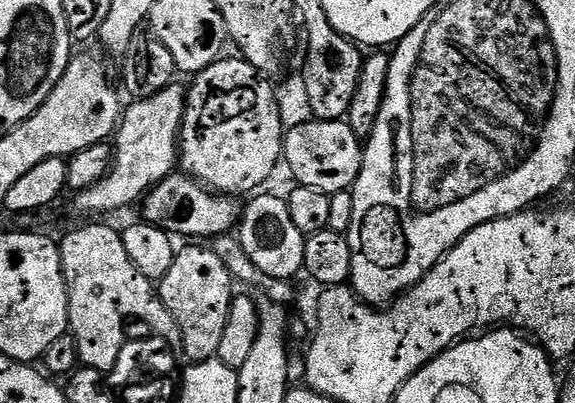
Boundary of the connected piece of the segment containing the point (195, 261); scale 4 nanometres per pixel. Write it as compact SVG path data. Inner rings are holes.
M186 244L186 247L179 249L172 260L172 268L168 268L168 276L164 276L157 283L158 297L168 308L168 312L176 320L176 324L182 333L181 353L186 354L186 362L209 362L217 359L220 339L224 336L224 324L228 324L228 312L230 302L236 297L236 283L231 278L228 268L224 268L224 260L216 256L213 248L206 250L202 244Z

